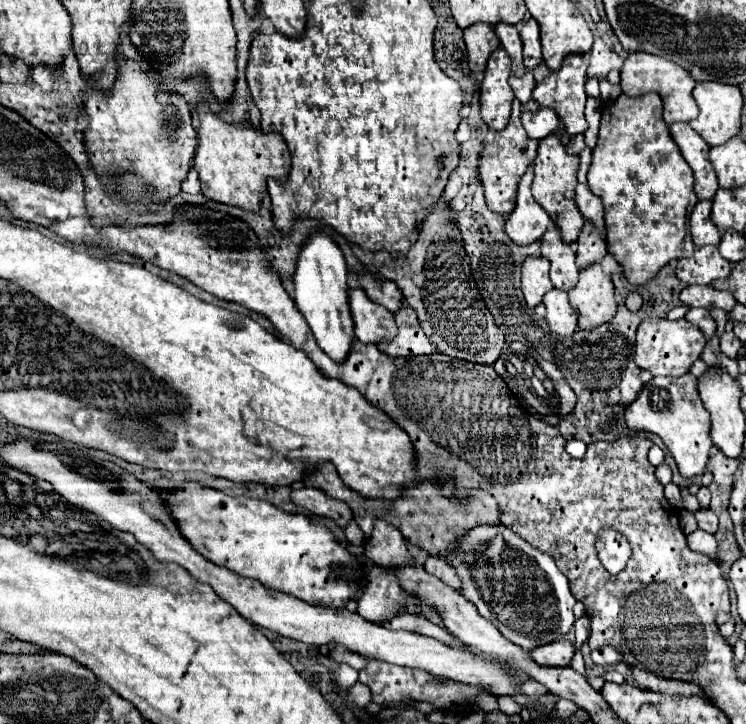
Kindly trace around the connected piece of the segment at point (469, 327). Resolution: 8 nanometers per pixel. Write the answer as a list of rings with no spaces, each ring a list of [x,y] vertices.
[[[440,198],[426,214],[418,240],[412,244],[406,256],[394,258],[388,250],[370,252],[362,250],[358,244],[352,244],[352,252],[370,272],[398,284],[404,300],[418,312],[418,322],[426,336],[434,344],[440,344],[440,352],[460,360],[494,364],[502,352],[504,334],[496,326],[486,304],[480,300],[480,290],[472,280],[472,268],[464,252],[462,232],[456,226],[454,216],[456,212],[450,208],[450,204]]]

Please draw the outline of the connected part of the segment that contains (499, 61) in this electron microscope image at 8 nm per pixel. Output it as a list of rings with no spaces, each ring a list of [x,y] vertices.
[[[498,48],[488,60],[488,68],[480,84],[480,114],[482,120],[494,130],[506,128],[510,120],[510,108],[514,100],[514,92],[508,84],[510,68],[510,56],[504,52],[504,48]]]

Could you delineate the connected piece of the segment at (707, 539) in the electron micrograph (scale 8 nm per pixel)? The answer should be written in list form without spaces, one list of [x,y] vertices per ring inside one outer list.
[[[698,528],[698,530],[690,532],[686,536],[686,540],[688,540],[688,548],[692,552],[700,552],[700,554],[704,554],[704,556],[718,562],[718,542],[716,542],[716,538],[712,534]]]

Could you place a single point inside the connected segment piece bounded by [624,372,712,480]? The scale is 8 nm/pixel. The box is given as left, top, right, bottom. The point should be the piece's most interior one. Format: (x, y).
(670, 407)

